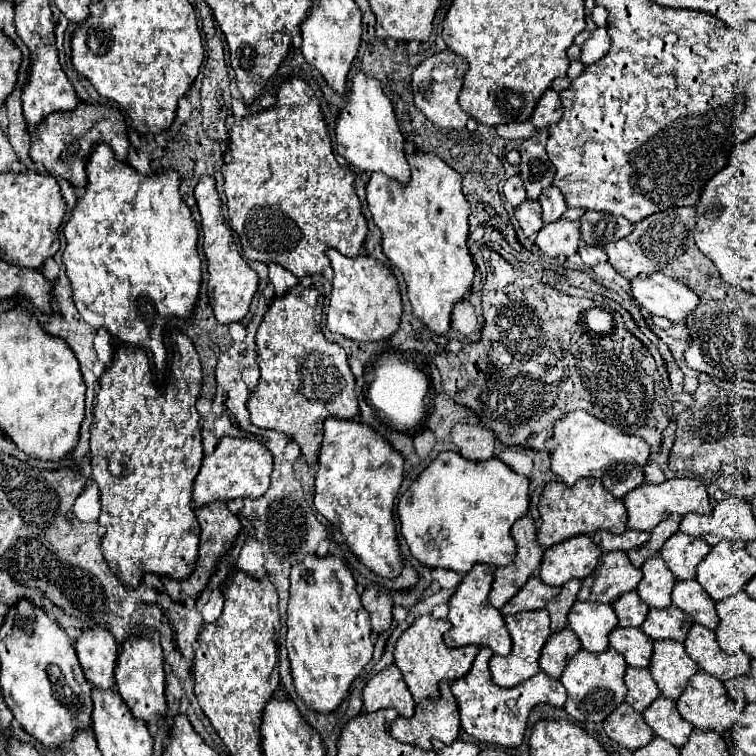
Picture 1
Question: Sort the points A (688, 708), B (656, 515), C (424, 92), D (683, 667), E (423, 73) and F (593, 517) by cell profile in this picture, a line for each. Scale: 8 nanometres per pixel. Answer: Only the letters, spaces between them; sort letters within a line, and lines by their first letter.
A
B
C E
D
F

